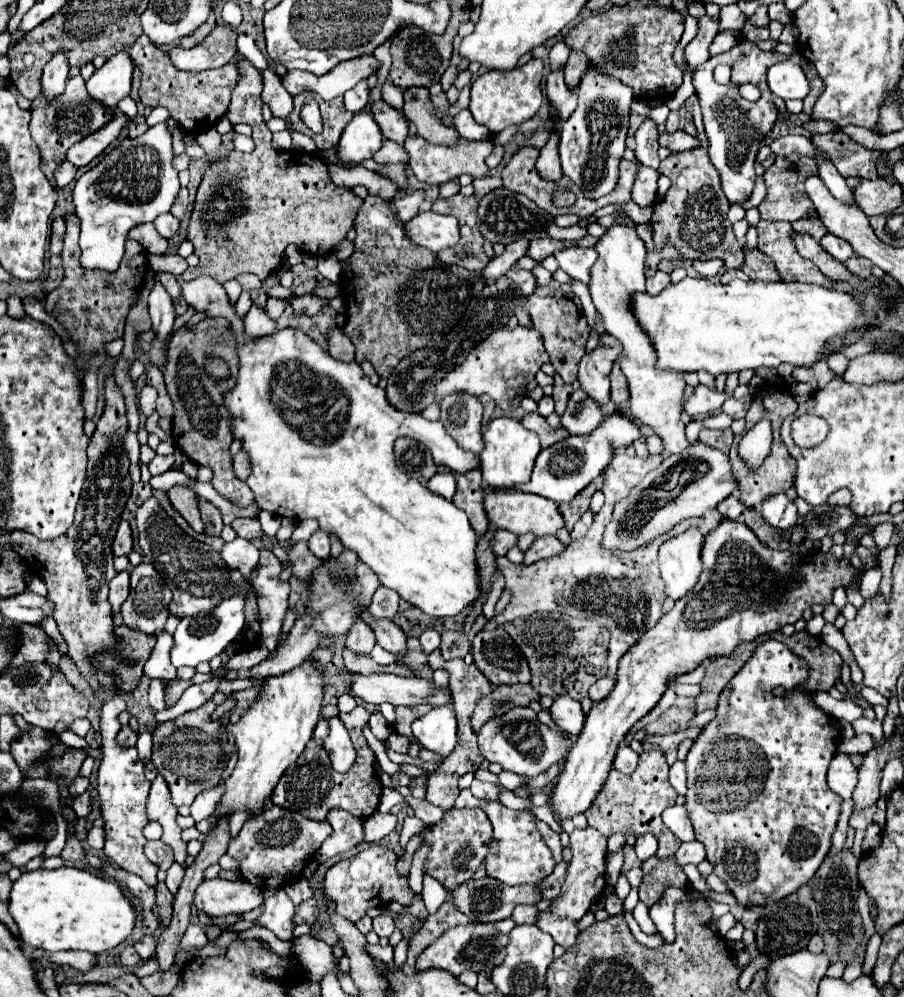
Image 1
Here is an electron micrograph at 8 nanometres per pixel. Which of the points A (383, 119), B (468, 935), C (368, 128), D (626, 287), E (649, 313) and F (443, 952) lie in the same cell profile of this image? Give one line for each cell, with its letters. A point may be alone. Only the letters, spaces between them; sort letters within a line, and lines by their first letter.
A
B F
C
D
E

